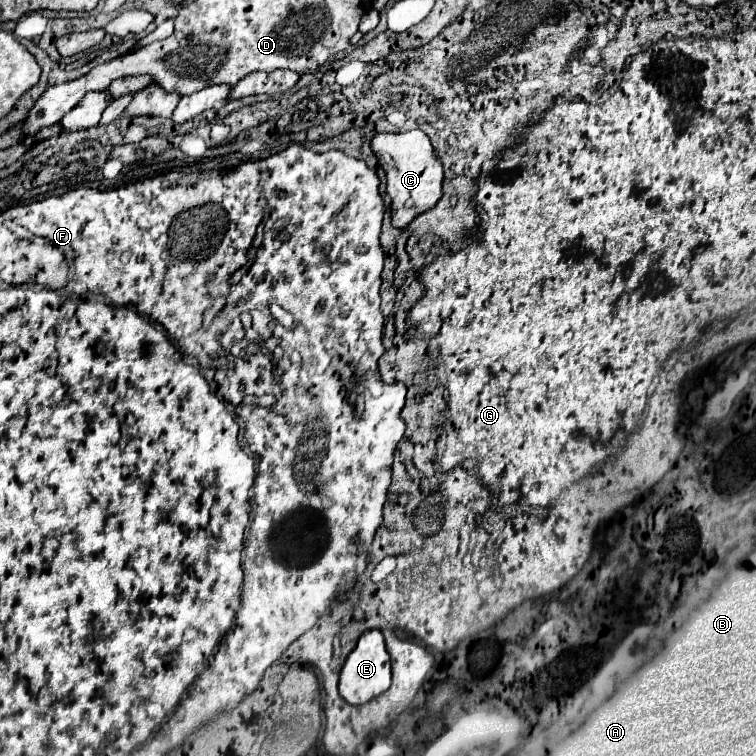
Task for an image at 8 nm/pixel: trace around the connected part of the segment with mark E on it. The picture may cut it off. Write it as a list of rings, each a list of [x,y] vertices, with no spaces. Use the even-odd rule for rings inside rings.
[[[368,630],[358,638],[356,648],[348,654],[346,664],[340,672],[340,696],[350,704],[360,706],[388,690],[388,686],[390,686],[390,656],[386,652],[384,638],[380,630]]]

